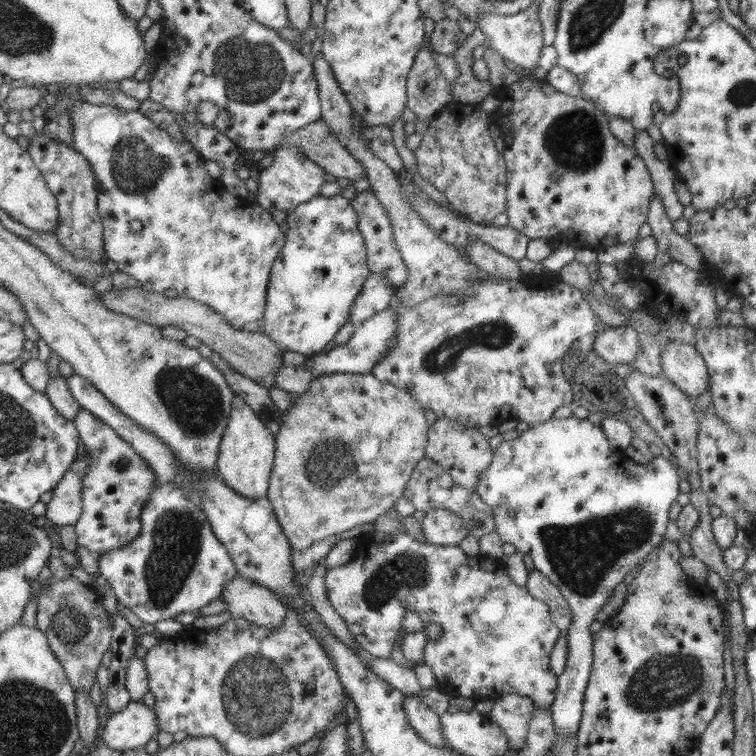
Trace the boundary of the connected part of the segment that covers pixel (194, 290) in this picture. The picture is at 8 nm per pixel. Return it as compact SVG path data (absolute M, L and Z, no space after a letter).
M71 100L71 115L74 151L84 156L84 159L90 163L98 184L97 213L103 224L105 259L116 262L117 270L128 274L133 278L133 282L144 290L162 293L168 288L173 288L176 290L177 296L192 298L213 308L236 330L263 333L268 279L273 262L277 259L285 243L284 226L276 223L272 219L271 213L265 211L255 201L245 201L228 193L219 179L208 175L204 169L204 159L189 142L183 143L174 137L171 138L168 132L158 128L147 116L144 116L144 113L110 105L92 104L84 100Z

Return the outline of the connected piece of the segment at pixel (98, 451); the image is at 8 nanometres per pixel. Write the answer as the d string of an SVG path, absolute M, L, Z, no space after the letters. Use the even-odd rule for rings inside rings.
M81 409L73 422L79 437L85 444L85 452L88 457L88 466L82 481L82 514L73 524L76 533L76 542L93 553L102 554L109 550L120 548L131 543L131 540L139 535L141 527L141 514L146 508L148 497L152 496L154 484L160 480L155 472L149 467L149 462L128 444L116 431L100 421L96 416L85 409Z

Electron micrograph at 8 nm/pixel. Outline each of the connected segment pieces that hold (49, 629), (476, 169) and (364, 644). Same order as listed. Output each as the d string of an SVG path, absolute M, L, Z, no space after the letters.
M71 576L54 580L41 590L36 608L37 629L46 635L53 656L60 661L69 683L74 688L88 692L112 639L113 623L102 607L102 596L91 586Z
M451 102L445 109L430 120L428 130L422 137L418 150L414 152L416 168L424 180L428 180L448 200L449 204L466 218L478 224L492 224L494 217L507 207L507 192L505 191L506 163L502 152L498 152L494 139L488 130L491 124L490 115L482 111L480 104Z
M375 531L376 540L372 540L372 546L368 550L368 560L352 560L350 559L344 565L336 566L327 570L325 583L327 586L327 597L335 611L344 619L344 623L351 632L355 642L359 644L366 652L378 658L388 658L391 655L392 647L395 643L395 637L399 629L402 629L402 618L406 610L412 610L419 614L423 620L424 626L427 622L435 622L436 626L440 626L440 638L438 640L428 640L424 647L423 664L431 668L437 680L437 686L450 698L472 698L474 694L480 696L488 696L490 700L499 699L502 695L516 693L518 695L529 696L533 700L533 704L542 710L546 710L551 706L557 686L557 678L550 668L550 655L558 637L560 630L554 626L549 613L549 608L544 601L533 597L526 588L516 584L508 575L502 561L486 556L484 553L479 553L474 556L466 554L458 545L454 546L436 546L427 541L416 540L408 533L387 534Z

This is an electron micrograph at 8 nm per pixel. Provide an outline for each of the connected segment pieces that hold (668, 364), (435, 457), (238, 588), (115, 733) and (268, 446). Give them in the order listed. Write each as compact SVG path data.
M670 340L662 350L660 363L662 373L688 395L689 400L698 398L708 389L708 369L694 346Z
M438 417L438 420L429 426L427 441L425 457L437 462L452 477L454 484L468 491L475 491L476 484L480 482L479 476L492 462L493 449L490 447L490 437L456 420Z
M238 574L226 582L220 597L232 616L249 620L264 630L278 630L288 612L273 590Z
M130 701L120 712L115 712L107 719L106 725L99 735L96 744L109 746L112 750L128 750L144 748L151 738L156 738L159 732L154 711L141 701Z
M240 397L232 400L232 412L226 431L222 435L217 460L217 472L231 490L242 497L266 497L270 488L270 475L275 457L275 436L264 422Z

